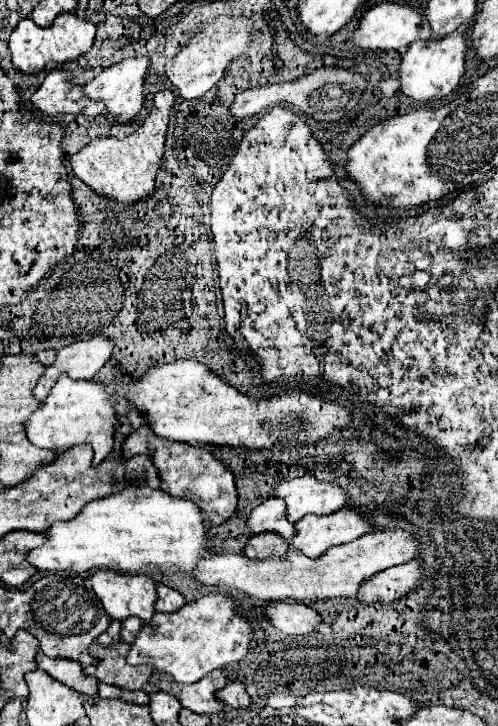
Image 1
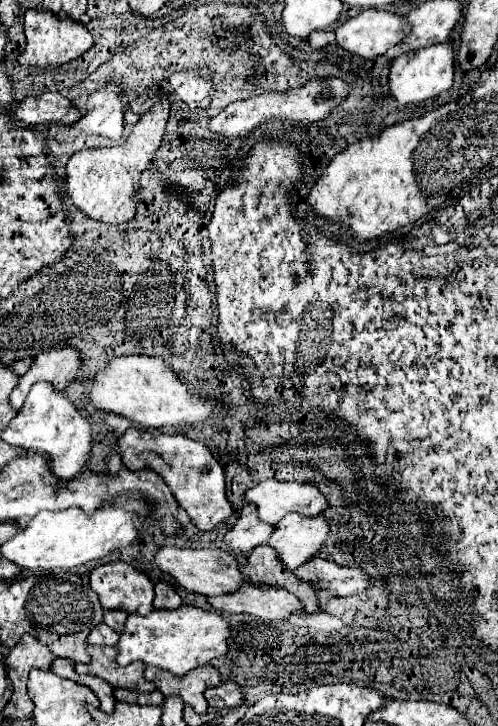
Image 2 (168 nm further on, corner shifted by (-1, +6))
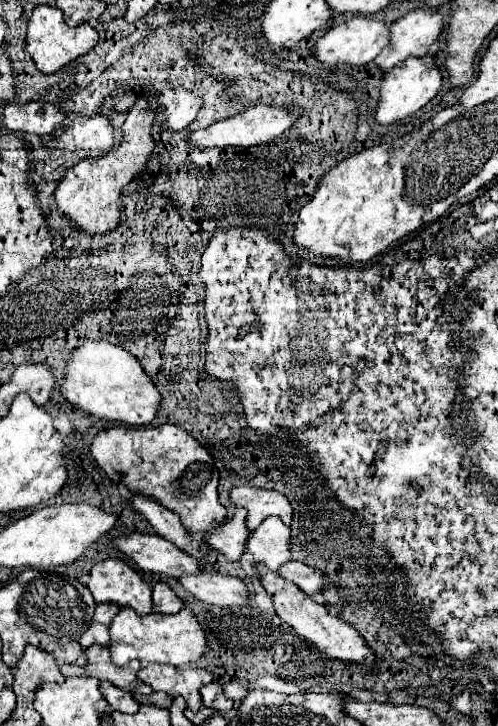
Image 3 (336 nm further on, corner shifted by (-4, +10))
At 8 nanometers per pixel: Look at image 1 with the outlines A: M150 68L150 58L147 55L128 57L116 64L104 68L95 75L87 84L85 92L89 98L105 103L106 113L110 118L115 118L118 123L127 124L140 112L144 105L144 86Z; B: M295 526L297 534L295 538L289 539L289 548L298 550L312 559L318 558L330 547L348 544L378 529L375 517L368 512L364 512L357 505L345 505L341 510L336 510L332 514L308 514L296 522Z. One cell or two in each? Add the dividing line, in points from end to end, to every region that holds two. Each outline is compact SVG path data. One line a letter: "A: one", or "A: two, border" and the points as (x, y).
A: one
B: one

